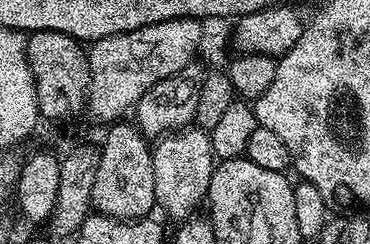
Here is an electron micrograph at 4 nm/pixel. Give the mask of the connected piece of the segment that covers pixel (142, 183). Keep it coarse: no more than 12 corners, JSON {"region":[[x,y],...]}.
{"region":[[113,123],[99,149],[91,207],[143,220],[157,207],[152,148]]}

